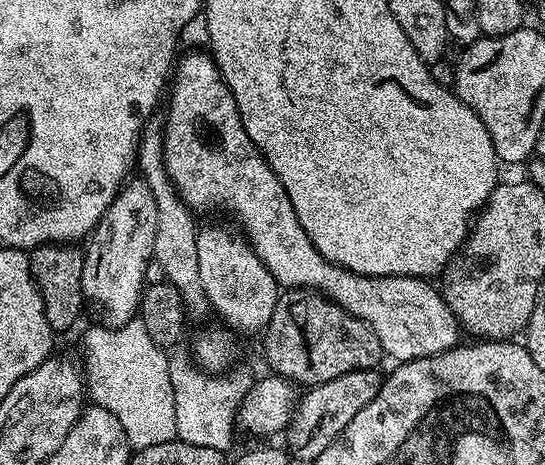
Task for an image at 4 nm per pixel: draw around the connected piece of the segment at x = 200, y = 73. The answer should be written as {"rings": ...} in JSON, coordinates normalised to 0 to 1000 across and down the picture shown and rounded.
{"rings":[[[369,105],[349,110],[354,110],[349,118],[334,116],[323,129],[321,151],[314,161],[314,194],[308,198],[310,249],[301,249],[299,256],[303,361],[325,402],[328,424],[349,454],[367,458],[391,454],[400,445],[402,452],[429,462],[437,480],[433,486],[446,499],[457,529],[464,533],[475,561],[490,570],[497,596],[505,596],[517,619],[580,626],[609,652],[622,654],[637,673],[659,682],[681,705],[688,725],[695,725],[701,757],[712,770],[716,763],[721,776],[745,781],[840,744],[848,735],[850,705],[817,652],[807,624],[796,611],[793,617],[785,598],[763,591],[653,591],[637,578],[617,574],[583,544],[571,527],[571,514],[556,501],[556,488],[541,467],[541,449],[534,449],[534,432],[512,381],[505,381],[497,355],[486,344],[468,303],[453,295],[453,277],[446,277],[442,245],[431,226],[431,209],[409,174],[406,151],[398,146],[389,116]]]}

